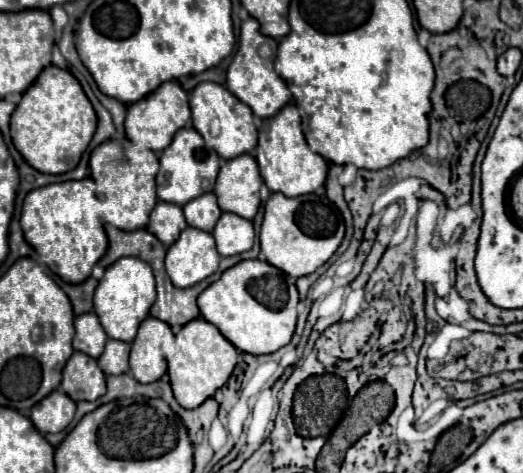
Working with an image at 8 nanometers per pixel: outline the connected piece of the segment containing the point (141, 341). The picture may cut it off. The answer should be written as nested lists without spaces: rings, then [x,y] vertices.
[[[150,316],[140,324],[138,336],[132,342],[130,372],[142,384],[156,382],[166,372],[166,358],[162,354],[164,334],[170,334],[170,326]]]

